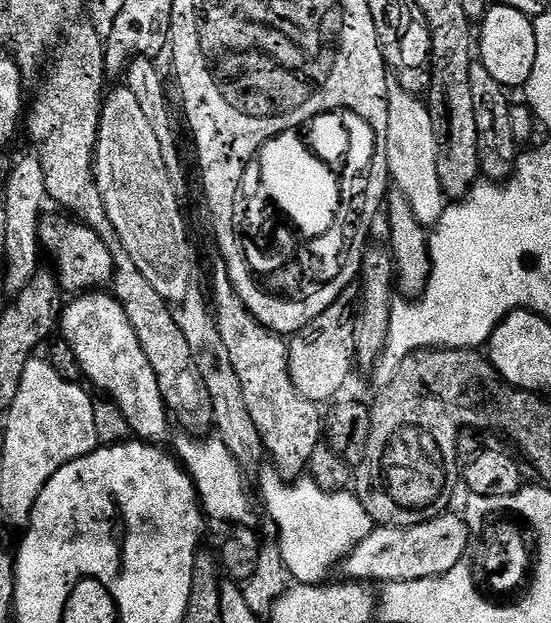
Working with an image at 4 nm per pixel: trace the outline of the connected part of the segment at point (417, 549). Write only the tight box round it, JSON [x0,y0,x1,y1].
[342,511,469,583]

